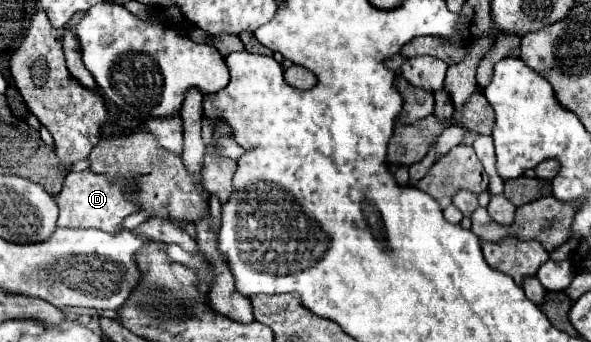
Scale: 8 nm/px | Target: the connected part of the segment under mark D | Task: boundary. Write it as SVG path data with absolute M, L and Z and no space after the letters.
M90 169L86 171L70 171L66 175L64 187L58 193L56 201L60 207L60 217L58 217L58 227L72 227L72 229L102 229L106 233L118 233L122 231L122 221L132 215L138 213L138 201L132 199L132 195L128 191L124 191L130 185L130 181L110 181L106 175L94 173Z

